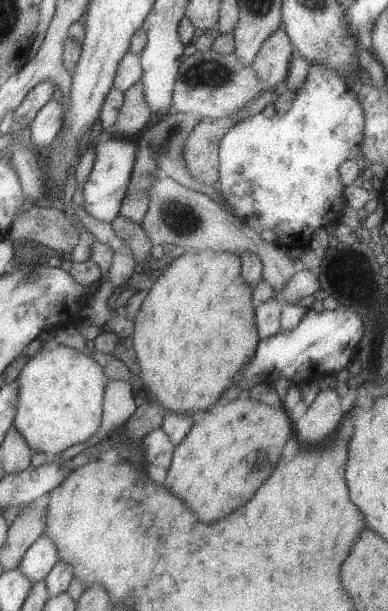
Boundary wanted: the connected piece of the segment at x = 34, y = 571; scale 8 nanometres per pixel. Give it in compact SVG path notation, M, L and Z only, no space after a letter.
M43 535L25 552L19 567L33 585L43 579L59 560L56 543Z

